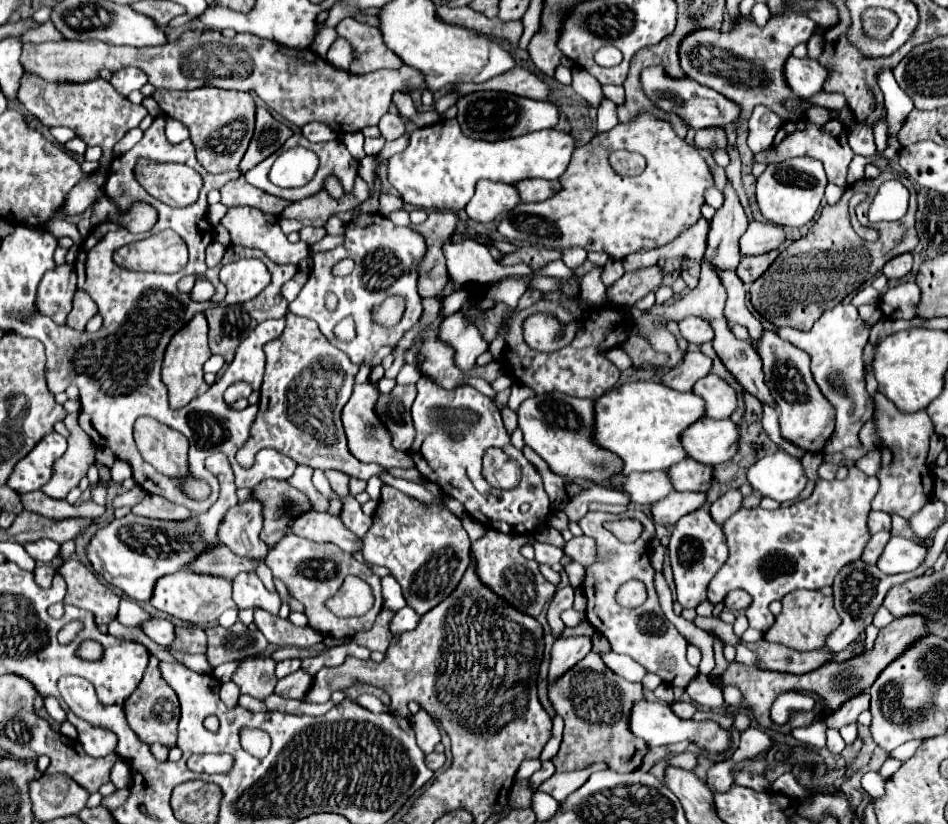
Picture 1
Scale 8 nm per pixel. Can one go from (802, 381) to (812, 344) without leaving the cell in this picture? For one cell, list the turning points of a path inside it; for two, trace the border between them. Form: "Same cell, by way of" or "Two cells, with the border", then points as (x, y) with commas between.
Two cells, with the border (785, 339), (794, 347), (798, 347), (798, 349), (808, 353), (811, 359), (811, 372), (814, 381), (825, 398)

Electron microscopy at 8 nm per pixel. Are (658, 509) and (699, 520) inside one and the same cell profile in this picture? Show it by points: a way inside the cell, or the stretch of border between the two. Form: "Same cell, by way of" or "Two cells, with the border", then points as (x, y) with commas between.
Two cells, with the border (671, 528), (682, 517), (684, 517), (684, 515), (688, 515), (688, 513), (693, 513), (698, 509), (708, 507)

